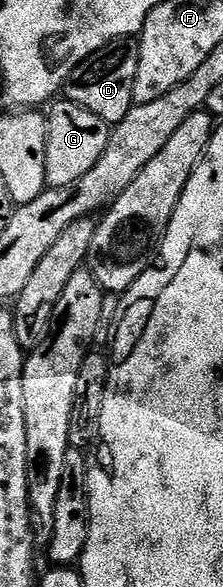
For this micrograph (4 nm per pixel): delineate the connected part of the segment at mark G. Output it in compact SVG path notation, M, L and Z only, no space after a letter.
M69 101L61 102L55 102L49 108L51 111L48 111L46 120L48 137L46 138L44 169L46 182L50 187L67 187L80 181L80 177L84 177L84 173L88 173L88 169L92 169L92 165L100 161L112 130L111 124L100 121L96 113L88 113L88 109Z

